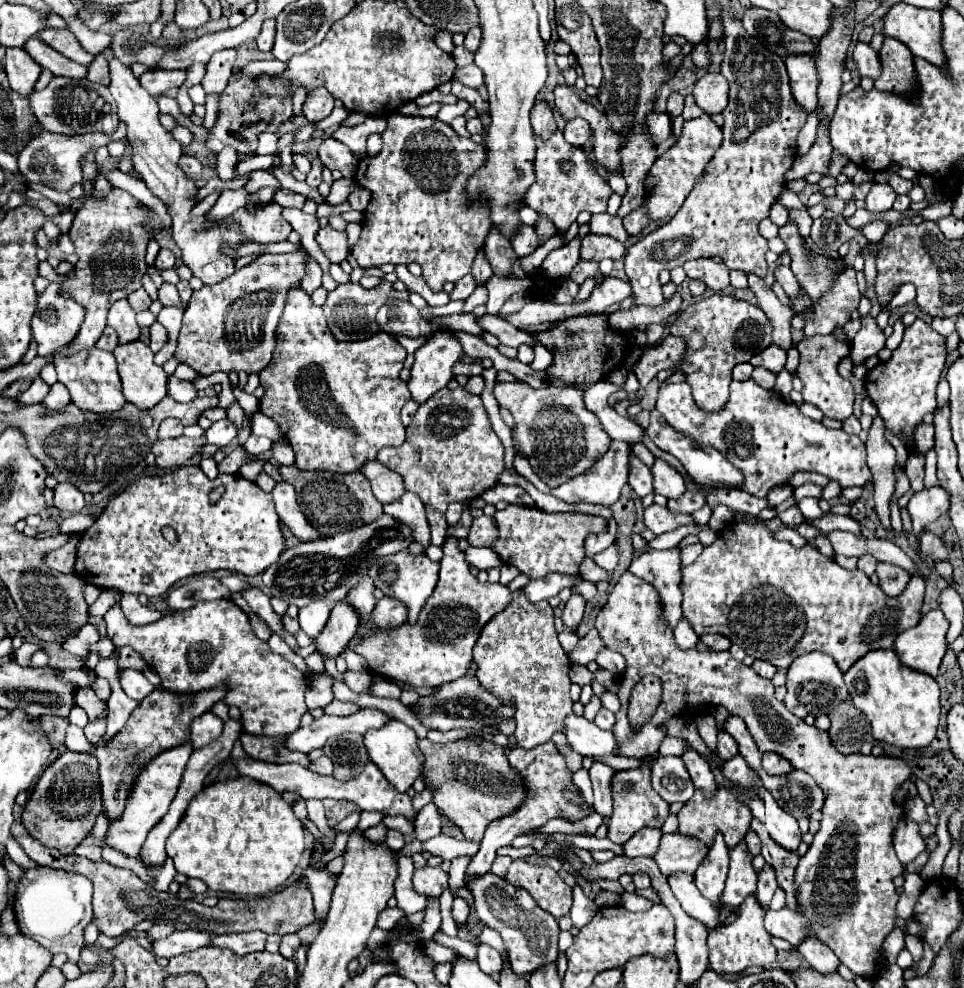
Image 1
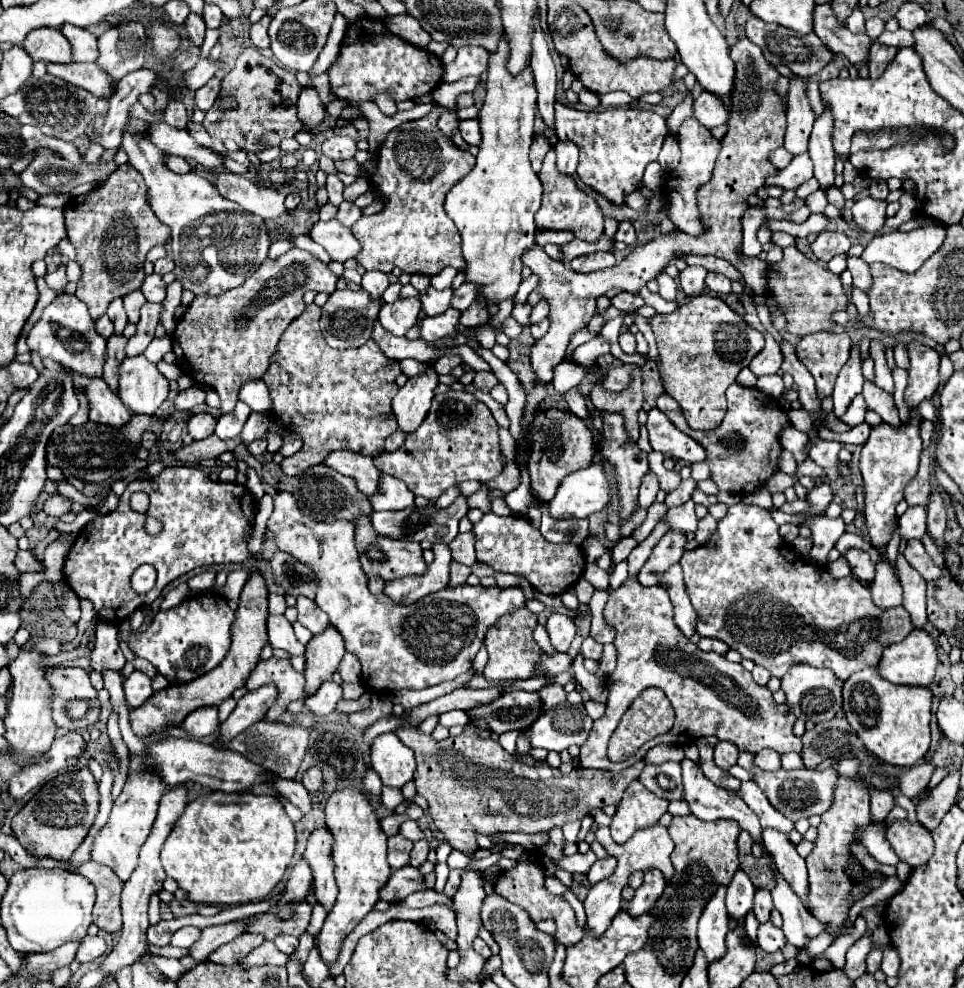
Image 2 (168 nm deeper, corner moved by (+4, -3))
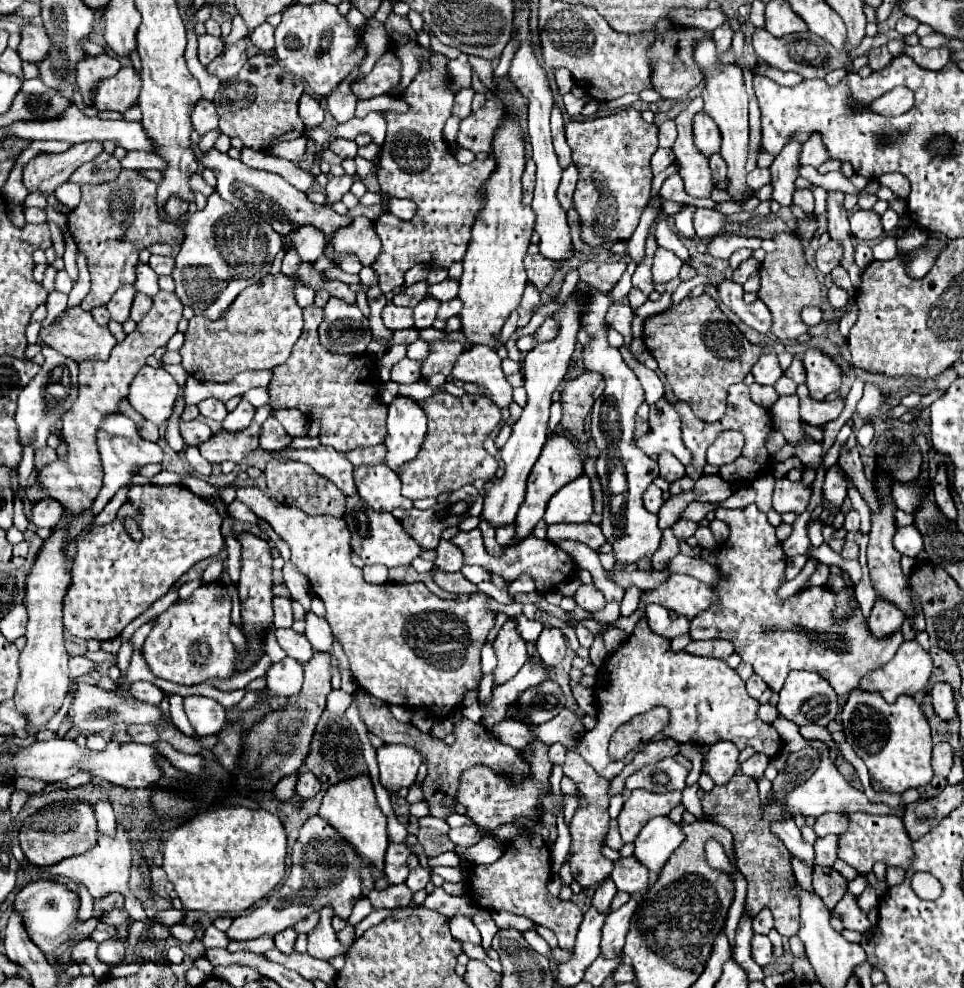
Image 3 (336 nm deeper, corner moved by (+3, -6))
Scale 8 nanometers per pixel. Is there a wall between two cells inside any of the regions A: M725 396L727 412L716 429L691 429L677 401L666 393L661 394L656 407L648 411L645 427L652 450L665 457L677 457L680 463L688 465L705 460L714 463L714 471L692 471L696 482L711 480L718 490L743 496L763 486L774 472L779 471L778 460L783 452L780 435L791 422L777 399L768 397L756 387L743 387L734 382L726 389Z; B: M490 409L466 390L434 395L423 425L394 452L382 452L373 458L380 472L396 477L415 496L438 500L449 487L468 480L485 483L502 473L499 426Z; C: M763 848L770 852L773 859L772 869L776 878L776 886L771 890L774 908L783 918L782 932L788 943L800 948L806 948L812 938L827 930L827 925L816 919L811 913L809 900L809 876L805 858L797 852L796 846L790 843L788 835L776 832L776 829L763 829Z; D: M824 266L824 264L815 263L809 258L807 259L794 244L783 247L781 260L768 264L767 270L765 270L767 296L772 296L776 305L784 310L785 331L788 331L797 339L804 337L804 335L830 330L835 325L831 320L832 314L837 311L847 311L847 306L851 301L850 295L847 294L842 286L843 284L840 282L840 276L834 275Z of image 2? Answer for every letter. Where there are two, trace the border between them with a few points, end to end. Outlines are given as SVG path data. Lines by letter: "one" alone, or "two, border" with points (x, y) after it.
A: two, border (655, 407), (658, 407), (678, 428), (704, 449), (705, 459)
B: one
C: two, border (774, 872), (789, 885), (800, 900), (800, 903), (810, 912)
D: one

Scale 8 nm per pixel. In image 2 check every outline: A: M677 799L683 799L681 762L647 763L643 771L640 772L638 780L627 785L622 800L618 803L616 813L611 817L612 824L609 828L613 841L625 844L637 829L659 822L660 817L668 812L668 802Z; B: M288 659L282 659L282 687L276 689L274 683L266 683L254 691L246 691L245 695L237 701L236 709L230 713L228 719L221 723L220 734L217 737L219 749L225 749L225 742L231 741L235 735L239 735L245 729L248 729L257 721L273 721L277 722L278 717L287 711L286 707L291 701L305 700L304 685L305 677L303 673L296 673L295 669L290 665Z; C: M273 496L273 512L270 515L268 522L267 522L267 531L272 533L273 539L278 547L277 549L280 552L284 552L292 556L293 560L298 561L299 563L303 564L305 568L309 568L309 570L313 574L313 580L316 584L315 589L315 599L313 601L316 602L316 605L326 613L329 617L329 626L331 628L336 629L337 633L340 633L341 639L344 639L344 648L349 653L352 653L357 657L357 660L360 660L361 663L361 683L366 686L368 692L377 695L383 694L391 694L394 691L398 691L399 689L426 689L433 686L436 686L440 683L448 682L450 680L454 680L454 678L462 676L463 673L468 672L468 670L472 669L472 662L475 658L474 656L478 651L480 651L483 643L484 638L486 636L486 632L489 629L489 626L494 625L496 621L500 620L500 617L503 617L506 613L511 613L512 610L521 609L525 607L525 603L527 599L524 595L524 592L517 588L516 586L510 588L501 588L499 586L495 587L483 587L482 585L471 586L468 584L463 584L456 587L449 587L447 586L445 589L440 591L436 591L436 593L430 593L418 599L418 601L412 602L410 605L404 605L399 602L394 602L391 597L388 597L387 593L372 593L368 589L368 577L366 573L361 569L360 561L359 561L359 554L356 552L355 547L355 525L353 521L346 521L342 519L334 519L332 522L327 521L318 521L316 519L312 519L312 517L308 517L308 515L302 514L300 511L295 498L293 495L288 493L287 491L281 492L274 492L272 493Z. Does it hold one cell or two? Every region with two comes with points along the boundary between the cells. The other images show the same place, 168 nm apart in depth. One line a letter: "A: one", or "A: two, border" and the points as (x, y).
A: two, border (638, 779), (646, 788), (668, 801)
B: two, border (278, 689), (277, 697), (267, 710), (265, 719)
C: one

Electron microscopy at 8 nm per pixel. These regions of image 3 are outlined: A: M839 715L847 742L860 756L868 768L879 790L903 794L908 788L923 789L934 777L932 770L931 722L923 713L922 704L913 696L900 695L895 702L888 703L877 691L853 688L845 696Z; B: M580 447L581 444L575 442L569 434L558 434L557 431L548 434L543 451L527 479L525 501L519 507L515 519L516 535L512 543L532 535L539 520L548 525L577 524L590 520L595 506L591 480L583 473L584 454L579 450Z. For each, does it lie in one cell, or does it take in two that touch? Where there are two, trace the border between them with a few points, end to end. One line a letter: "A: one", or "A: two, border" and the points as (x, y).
A: one
B: two, border (583, 474), (565, 483), (548, 500), (542, 519)

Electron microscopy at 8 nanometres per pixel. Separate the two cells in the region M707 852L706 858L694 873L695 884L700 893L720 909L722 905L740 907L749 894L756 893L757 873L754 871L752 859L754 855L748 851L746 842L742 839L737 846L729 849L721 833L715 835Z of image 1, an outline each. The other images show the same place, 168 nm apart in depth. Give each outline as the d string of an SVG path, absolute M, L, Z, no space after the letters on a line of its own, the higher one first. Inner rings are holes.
M721 833L715 835L706 858L694 873L695 884L700 893L720 909L720 895L725 887L729 871L729 847Z
M743 839L729 849L729 871L720 895L721 905L740 907L749 894L756 893L757 873L752 866L753 858Z

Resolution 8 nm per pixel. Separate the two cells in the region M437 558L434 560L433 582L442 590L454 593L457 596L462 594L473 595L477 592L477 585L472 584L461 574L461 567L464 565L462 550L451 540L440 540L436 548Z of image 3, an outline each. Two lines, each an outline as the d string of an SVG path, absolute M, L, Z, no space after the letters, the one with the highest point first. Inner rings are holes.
M440 540L436 548L437 558L434 560L434 569L444 572L459 572L464 565L462 550L451 540Z
M438 569L430 571L433 572L433 582L442 590L446 590L446 592L454 593L458 596L462 594L473 595L474 592L478 591L477 585L467 580L460 571L455 573L438 571Z

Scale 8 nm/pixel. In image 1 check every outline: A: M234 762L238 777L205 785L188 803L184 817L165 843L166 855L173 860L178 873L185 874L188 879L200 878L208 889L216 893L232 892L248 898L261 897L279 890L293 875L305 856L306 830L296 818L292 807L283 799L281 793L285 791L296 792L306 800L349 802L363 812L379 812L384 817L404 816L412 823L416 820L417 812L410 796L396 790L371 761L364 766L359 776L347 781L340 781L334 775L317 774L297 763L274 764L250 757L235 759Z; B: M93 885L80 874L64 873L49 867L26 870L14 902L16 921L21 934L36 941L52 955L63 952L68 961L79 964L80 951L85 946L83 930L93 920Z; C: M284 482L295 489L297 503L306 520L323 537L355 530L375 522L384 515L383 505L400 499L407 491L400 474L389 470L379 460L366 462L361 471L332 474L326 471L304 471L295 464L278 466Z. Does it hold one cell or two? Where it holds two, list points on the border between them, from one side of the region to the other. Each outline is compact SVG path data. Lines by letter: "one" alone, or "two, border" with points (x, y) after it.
A: two, border (239, 775), (248, 775), (257, 781), (267, 783), (280, 793)
B: one
C: two, border (360, 471), (367, 477), (373, 495), (383, 504)

